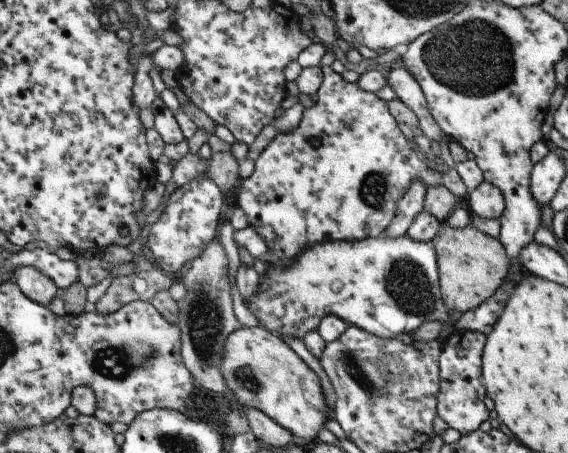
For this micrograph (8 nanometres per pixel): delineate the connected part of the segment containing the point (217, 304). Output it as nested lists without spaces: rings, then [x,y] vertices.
[[[215,236],[202,253],[191,260],[191,266],[183,273],[179,283],[183,284],[184,294],[179,301],[173,303],[173,307],[178,312],[177,325],[183,365],[196,386],[224,393],[233,400],[225,380],[220,376],[218,363],[224,341],[240,325],[232,308],[233,274],[228,274],[228,259],[218,237]]]

